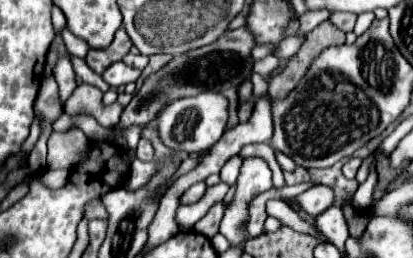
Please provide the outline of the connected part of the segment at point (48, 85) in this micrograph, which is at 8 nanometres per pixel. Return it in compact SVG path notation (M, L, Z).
M52 74L42 82L34 110L40 112L40 114L46 118L46 122L44 122L44 132L52 132L50 122L56 120L56 118L64 112L62 104L58 102L58 84L56 84L56 80L54 80Z

